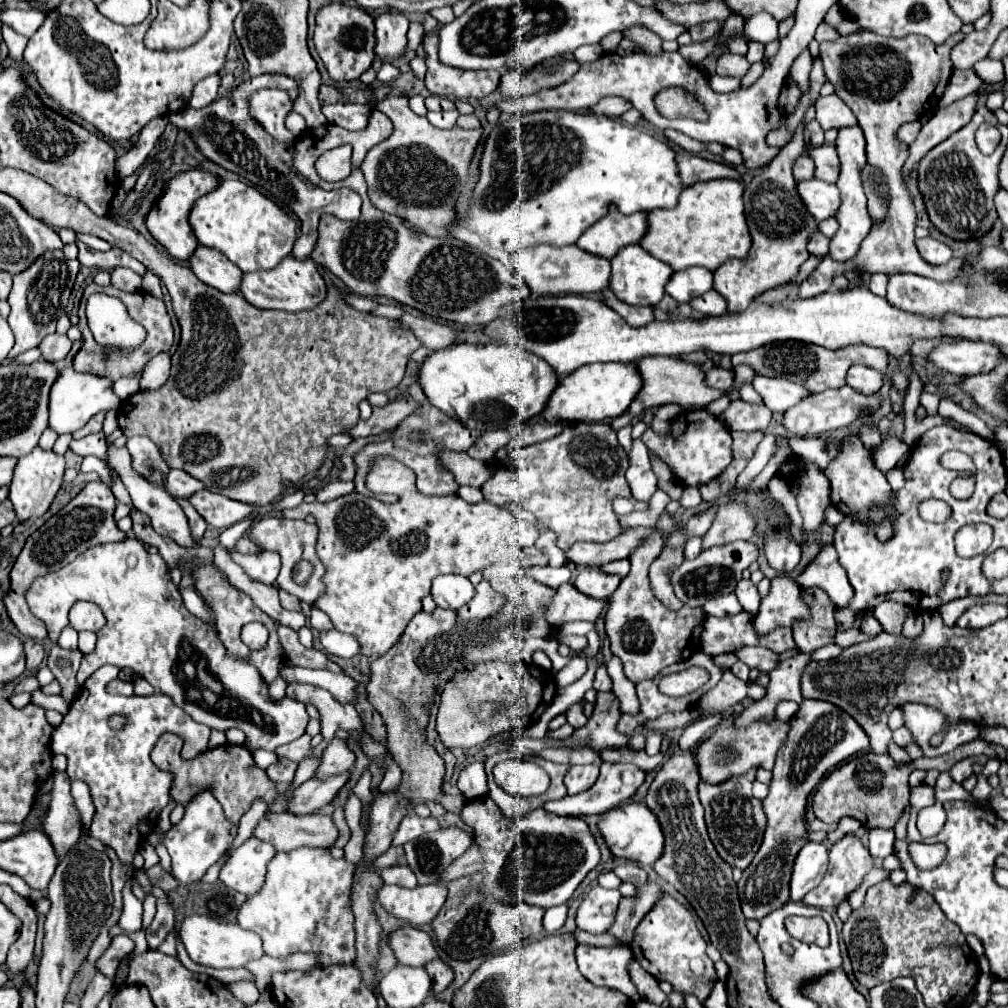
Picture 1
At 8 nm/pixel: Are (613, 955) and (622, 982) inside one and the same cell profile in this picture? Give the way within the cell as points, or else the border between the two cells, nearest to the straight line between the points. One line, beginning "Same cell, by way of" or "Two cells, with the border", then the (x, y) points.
Same cell, by way of (621, 974)

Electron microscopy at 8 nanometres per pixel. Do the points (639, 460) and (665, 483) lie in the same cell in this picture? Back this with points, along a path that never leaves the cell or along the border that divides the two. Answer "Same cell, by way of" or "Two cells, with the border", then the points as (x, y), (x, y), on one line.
Two cells, with the border (649, 452), (653, 472), (656, 474), (657, 480), (659, 480), (657, 483), (659, 489)

